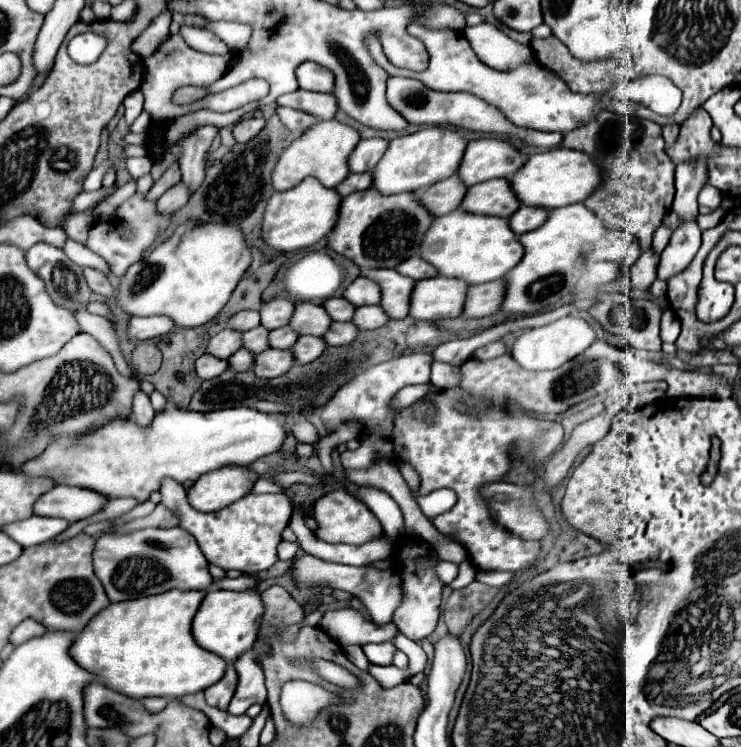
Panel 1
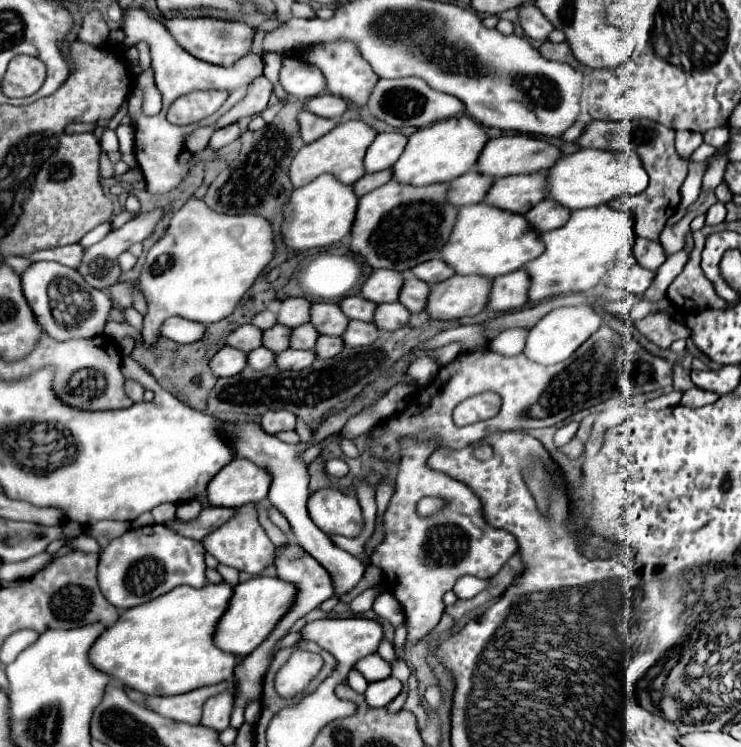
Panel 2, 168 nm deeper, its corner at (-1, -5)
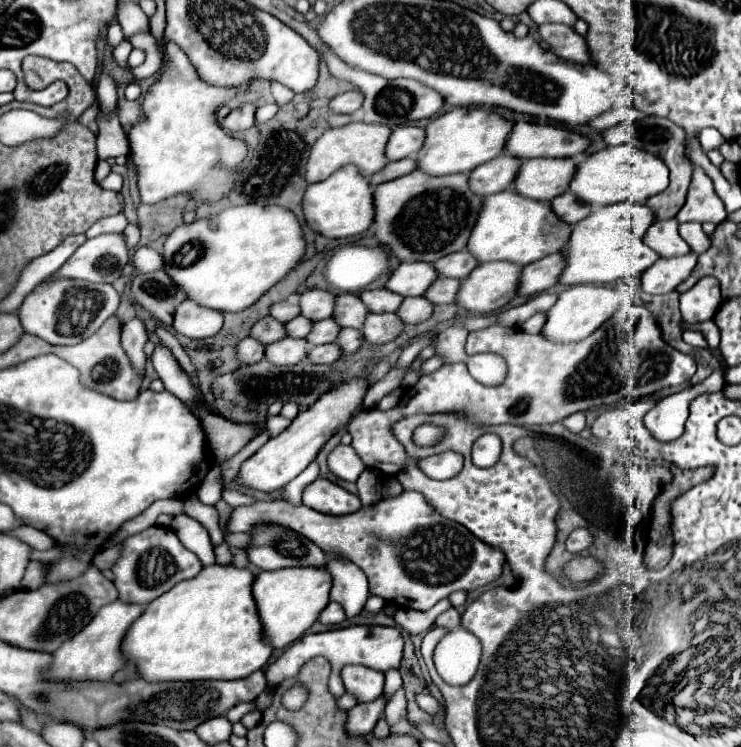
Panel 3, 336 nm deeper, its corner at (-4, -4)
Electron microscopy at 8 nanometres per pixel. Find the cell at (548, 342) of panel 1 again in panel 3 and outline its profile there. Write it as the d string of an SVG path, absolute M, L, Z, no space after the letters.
M576 284L558 294L556 304L548 310L548 320L542 330L550 340L560 342L576 342L590 336L596 328L600 328L616 310L620 302L620 290L612 286L594 286L594 284Z

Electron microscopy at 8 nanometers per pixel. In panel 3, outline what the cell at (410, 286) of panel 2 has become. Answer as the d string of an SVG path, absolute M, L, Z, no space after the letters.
M442 276L436 284L432 284L432 288L428 288L428 292L424 296L428 300L432 300L434 304L452 304L456 300L460 286L462 286L462 280Z

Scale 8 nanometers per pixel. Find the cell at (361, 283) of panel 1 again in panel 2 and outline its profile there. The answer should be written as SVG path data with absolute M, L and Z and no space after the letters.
M377 269L369 275L369 279L361 287L361 297L367 301L373 301L377 305L397 301L397 293L401 289L401 273Z

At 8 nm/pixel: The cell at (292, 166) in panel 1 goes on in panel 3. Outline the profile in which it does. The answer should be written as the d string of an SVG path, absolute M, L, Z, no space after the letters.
M350 122L348 126L342 126L342 128L328 128L316 140L316 144L312 146L306 180L310 184L312 182L322 182L324 178L328 178L332 172L340 170L346 164L354 164L354 166L360 168L360 172L364 176L372 176L374 172L382 170L388 164L384 148L386 148L386 142L388 142L390 134L392 134L392 130L388 126L364 124L364 122Z

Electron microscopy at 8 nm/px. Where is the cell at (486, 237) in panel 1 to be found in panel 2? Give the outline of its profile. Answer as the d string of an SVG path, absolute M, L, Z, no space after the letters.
M477 203L459 209L453 231L441 247L441 259L457 275L479 275L495 279L521 269L527 261L539 257L543 249L545 247L541 241L537 241L537 233L533 233L529 223L525 223L523 215L505 213L501 209Z

